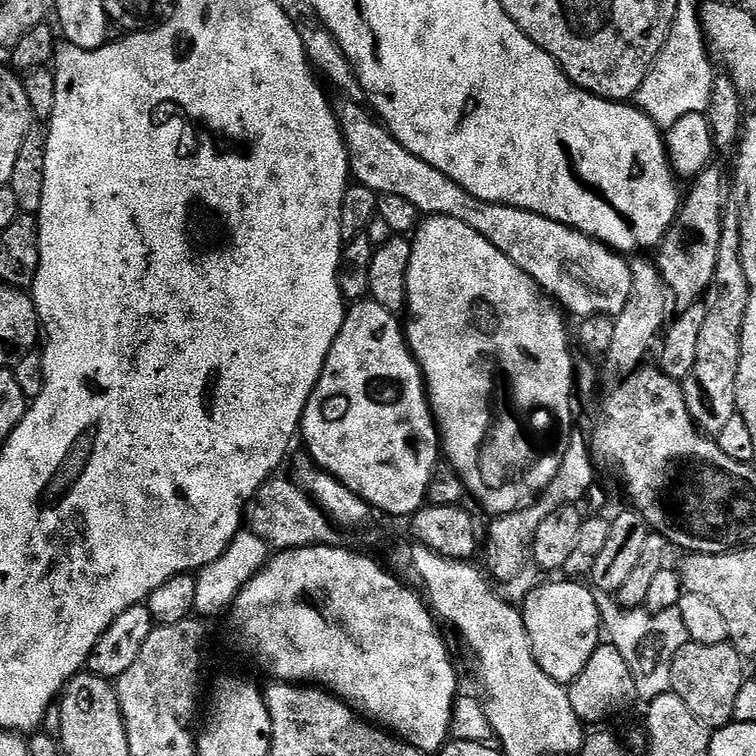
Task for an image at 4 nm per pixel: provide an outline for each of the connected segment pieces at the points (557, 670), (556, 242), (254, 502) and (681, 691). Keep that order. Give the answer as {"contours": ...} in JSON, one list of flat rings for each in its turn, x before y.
{"contours":[[[550,582,534,589,520,608,534,660,547,677,569,684,581,674,600,643,598,606,595,596,574,582]],[[350,99,343,103,335,113,348,151,348,171,355,183,381,196,398,194,398,198,406,198,421,214,449,216,464,222,532,277,541,292,562,306,565,313,573,312,577,318,592,315,614,318,624,309,632,289,632,265,621,253,542,214,474,198,454,178,446,178,442,170,410,154,363,103]],[[273,478,252,495,246,504,246,524,254,535,276,550,285,548,308,548,312,544,341,543,341,533,321,514,309,495,288,480]],[[731,642,723,644,686,643,668,661,666,679,670,691,686,704,701,726,708,730,723,728,732,720,733,700,746,679,745,661]]]}

